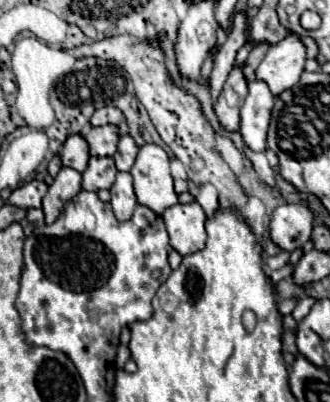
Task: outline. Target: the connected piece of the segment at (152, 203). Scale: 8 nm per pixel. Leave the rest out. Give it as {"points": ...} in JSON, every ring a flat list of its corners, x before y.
{"points":[[143,145,129,173,133,175,137,201,157,215,179,203,169,173,169,157,159,145]]}

